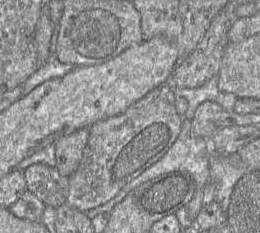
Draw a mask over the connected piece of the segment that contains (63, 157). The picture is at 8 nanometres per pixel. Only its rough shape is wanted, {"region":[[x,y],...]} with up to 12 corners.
{"region":[[90,127],[55,142],[56,169],[69,177],[78,168]]}

